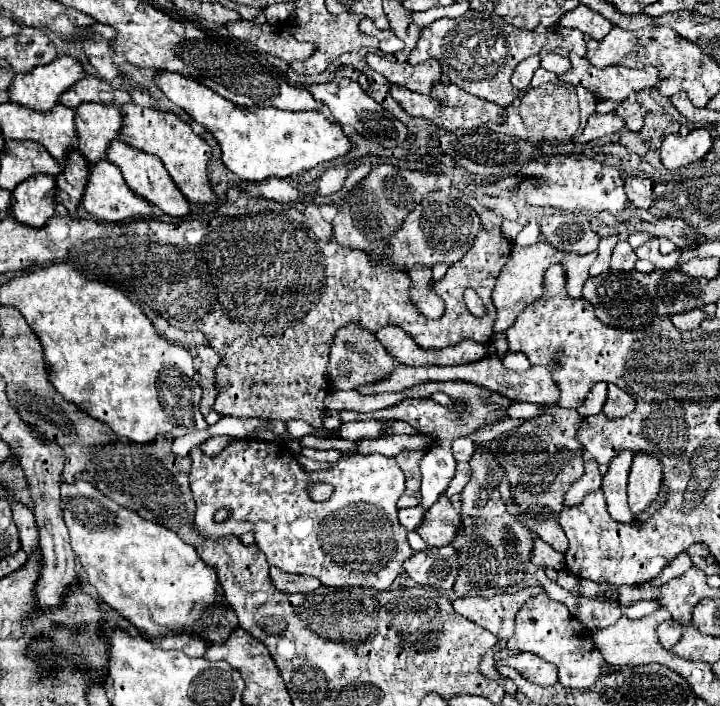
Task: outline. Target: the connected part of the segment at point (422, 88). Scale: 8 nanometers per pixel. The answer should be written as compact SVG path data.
M370 52L366 56L366 62L372 70L386 76L392 84L404 86L404 88L408 88L412 92L420 92L420 94L430 94L432 86L438 84L440 76L442 76L442 68L440 68L438 60L426 60L424 64L410 66L408 62L404 62L404 64L390 62L388 58Z

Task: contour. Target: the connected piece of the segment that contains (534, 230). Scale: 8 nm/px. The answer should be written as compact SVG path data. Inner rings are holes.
M536 220L526 224L522 232L516 236L518 246L532 246L532 244L538 244L540 240L542 240L542 234L540 234L540 224Z

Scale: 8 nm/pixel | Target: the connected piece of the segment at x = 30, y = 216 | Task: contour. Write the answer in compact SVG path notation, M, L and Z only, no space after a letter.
M34 174L12 190L10 216L34 228L42 228L54 212L54 178Z

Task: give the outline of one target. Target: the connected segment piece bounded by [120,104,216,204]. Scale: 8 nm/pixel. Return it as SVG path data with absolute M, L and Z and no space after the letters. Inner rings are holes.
M126 104L120 108L122 116L124 116L124 122L122 122L122 128L120 128L120 140L142 150L142 152L148 152L148 154L156 154L162 162L164 162L164 168L168 170L170 178L174 180L174 184L178 186L178 190L184 194L186 200L190 202L200 202L200 204L214 204L216 202L216 196L210 188L210 182L208 182L208 160L210 160L210 146L192 132L190 124L186 124L184 120L180 120L174 112L162 112L162 110L156 110L156 108L142 108L142 106L134 106L134 104Z

